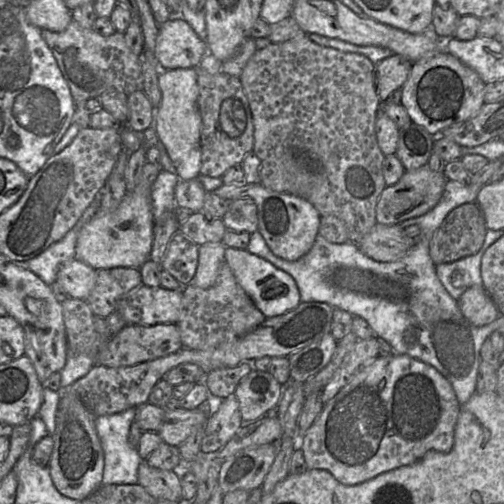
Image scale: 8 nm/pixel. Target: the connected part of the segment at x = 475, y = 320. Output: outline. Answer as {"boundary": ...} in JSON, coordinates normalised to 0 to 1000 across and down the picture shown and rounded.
{"boundary":[[[958,567],[929,571],[907,601],[925,635],[946,649],[976,641],[992,625],[984,603]]]}

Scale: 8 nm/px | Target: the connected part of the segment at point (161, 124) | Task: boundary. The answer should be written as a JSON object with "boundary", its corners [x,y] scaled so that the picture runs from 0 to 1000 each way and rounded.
{"boundary":[[[355,135],[319,141],[313,157],[319,202],[308,224],[310,264],[349,333],[357,359],[397,349],[399,333],[399,230],[393,216],[393,167],[387,135]]]}

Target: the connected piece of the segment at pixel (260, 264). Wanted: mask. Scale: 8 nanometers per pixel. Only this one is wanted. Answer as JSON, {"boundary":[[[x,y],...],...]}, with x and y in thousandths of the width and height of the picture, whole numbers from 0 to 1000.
{"boundary":[[[450,490],[446,522],[456,530],[468,558],[528,631],[560,625],[595,603],[595,581],[585,556],[530,516],[490,496]]]}

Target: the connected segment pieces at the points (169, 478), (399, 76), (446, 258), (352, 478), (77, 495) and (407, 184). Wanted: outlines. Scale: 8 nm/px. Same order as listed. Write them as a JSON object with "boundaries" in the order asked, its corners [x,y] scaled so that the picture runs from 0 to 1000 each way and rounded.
{"boundaries":[[[[282,913],[274,935],[274,960],[312,990],[357,996],[361,968],[357,933],[319,933],[300,927]]],[[[778,107],[746,127],[748,183],[758,204],[808,161],[817,123],[794,107]]],[[[917,405],[891,421],[861,460],[851,486],[853,510],[871,526],[940,506],[956,492],[966,458],[952,409]]],[[[810,704],[750,706],[716,726],[591,873],[609,931],[651,935],[673,958],[698,964],[752,940],[817,921],[849,895],[891,897],[915,804],[893,758],[861,728]]],[[[143,772],[119,780],[107,887],[95,923],[111,970],[147,992],[167,992],[202,964],[206,897],[188,847],[190,827],[167,806]]],[[[847,325],[821,337],[804,339],[786,365],[766,369],[754,385],[746,407],[746,440],[782,446],[845,425],[875,397],[885,361],[887,355],[879,341],[859,339]]]]}

